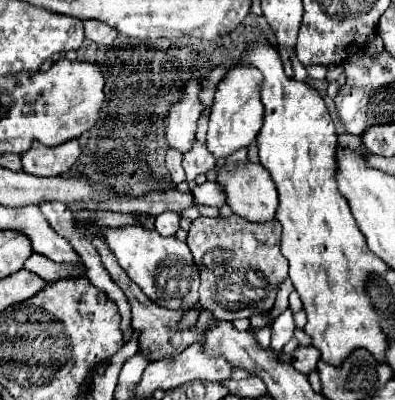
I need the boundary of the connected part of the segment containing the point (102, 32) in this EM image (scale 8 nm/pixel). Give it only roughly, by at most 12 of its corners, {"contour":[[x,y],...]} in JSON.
{"contour":[[84,21],[86,37],[96,45],[112,45],[116,29]]}

